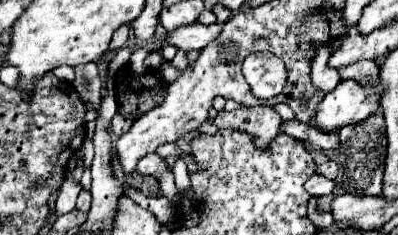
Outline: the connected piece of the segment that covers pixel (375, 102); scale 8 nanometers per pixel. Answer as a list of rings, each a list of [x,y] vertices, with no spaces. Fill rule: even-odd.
[[[352,79],[340,81],[336,89],[326,93],[324,101],[318,105],[316,127],[322,131],[338,131],[344,125],[360,123],[380,109],[382,95],[382,83],[362,87]]]

